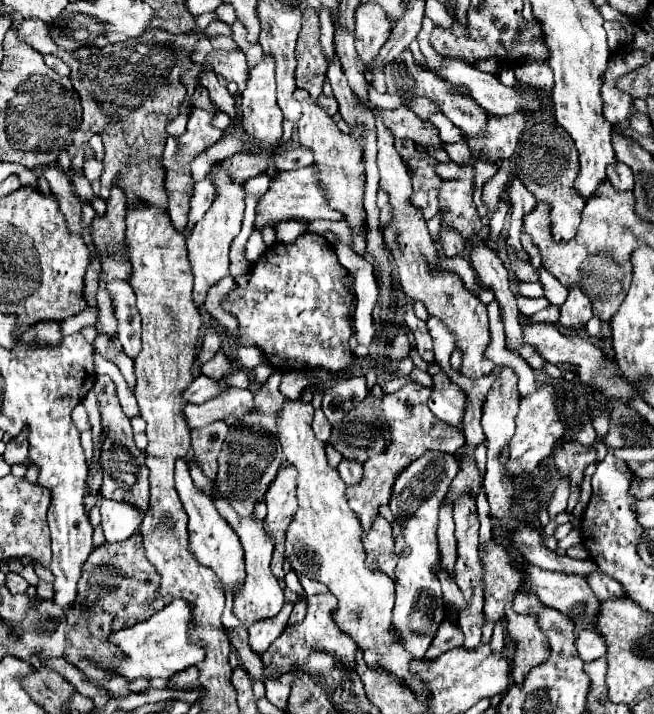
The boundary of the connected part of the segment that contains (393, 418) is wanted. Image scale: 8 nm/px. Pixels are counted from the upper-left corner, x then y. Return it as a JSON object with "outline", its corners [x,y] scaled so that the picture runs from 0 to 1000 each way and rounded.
{"outline":[[[625,536],[616,545],[610,545],[607,550],[589,553],[583,562],[583,578],[592,587],[592,595],[598,598],[598,612],[601,612],[598,629],[592,629],[592,634],[570,637],[567,646],[561,646],[561,651],[555,651],[558,662],[555,662],[552,679],[531,682],[531,702],[534,702],[534,710],[546,718],[549,730],[552,730],[555,749],[564,746],[573,724],[580,721],[580,710],[595,704],[604,671],[622,657],[622,651],[628,651],[635,643],[641,643],[650,632],[696,634],[711,620],[711,612],[705,604],[671,590],[659,578],[659,573],[653,567],[656,550],[659,550],[659,542]]]}

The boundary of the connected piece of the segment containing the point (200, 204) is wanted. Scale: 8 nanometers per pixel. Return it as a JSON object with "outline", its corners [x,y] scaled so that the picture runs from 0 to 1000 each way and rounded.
{"outline":[[[317,248],[310,254],[304,254],[295,265],[295,276],[292,276],[292,293],[289,293],[289,307],[286,307],[286,318],[280,324],[283,335],[289,335],[292,321],[298,318],[298,312],[313,301],[313,296],[323,290],[323,276],[329,276],[329,259],[323,259],[323,254],[317,254]]]}

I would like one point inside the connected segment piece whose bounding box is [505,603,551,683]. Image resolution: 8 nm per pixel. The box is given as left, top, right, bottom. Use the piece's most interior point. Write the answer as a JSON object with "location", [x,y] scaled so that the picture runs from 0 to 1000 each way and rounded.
{"location":[813,905]}

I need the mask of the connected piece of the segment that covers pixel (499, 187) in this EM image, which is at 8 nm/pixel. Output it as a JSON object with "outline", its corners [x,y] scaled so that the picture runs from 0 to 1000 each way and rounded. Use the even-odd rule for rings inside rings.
{"outline":[[[769,224],[760,242],[748,251],[748,254],[743,254],[739,261],[737,279],[742,289],[746,291],[745,303],[749,305],[754,303],[754,298],[760,291],[760,284],[766,269],[772,265],[771,262],[780,251],[780,241],[780,224]]]}

